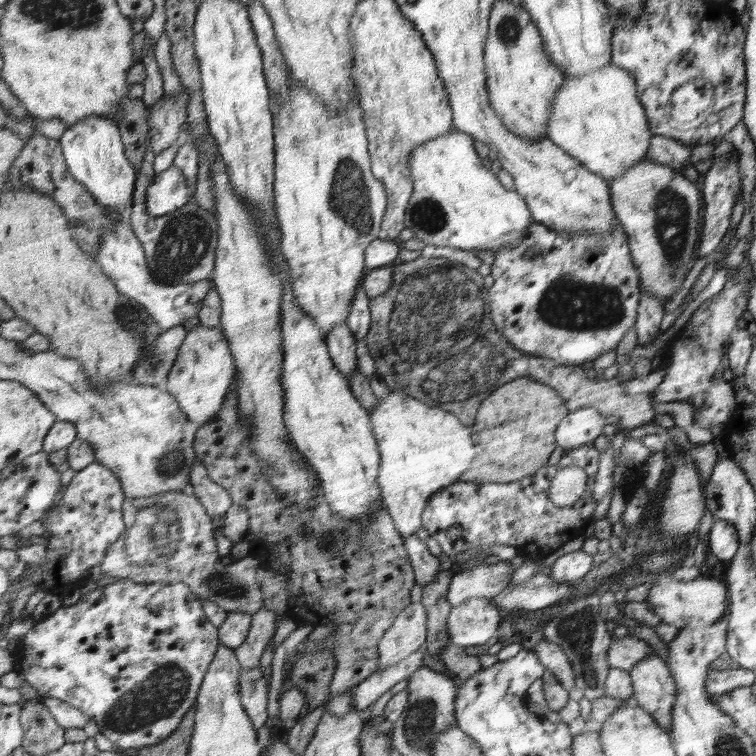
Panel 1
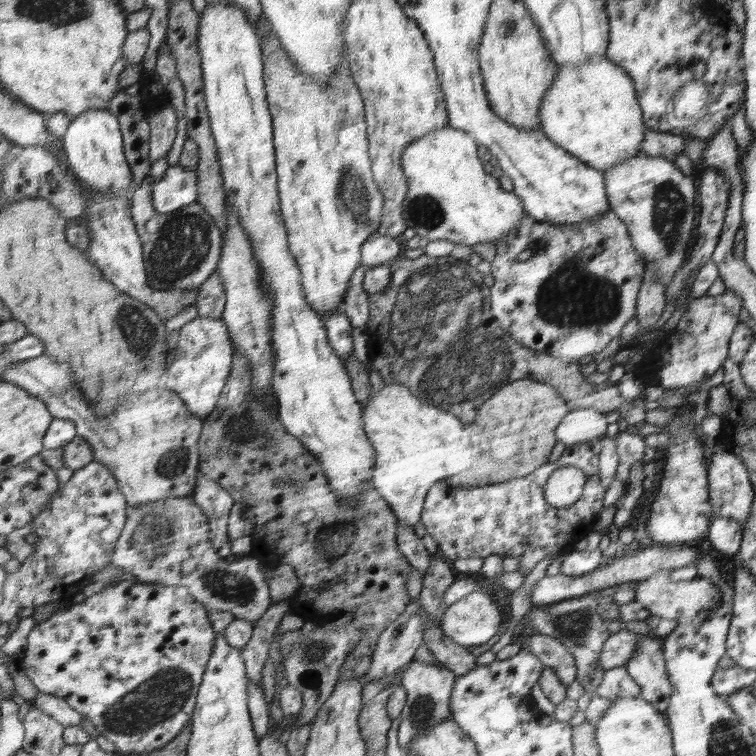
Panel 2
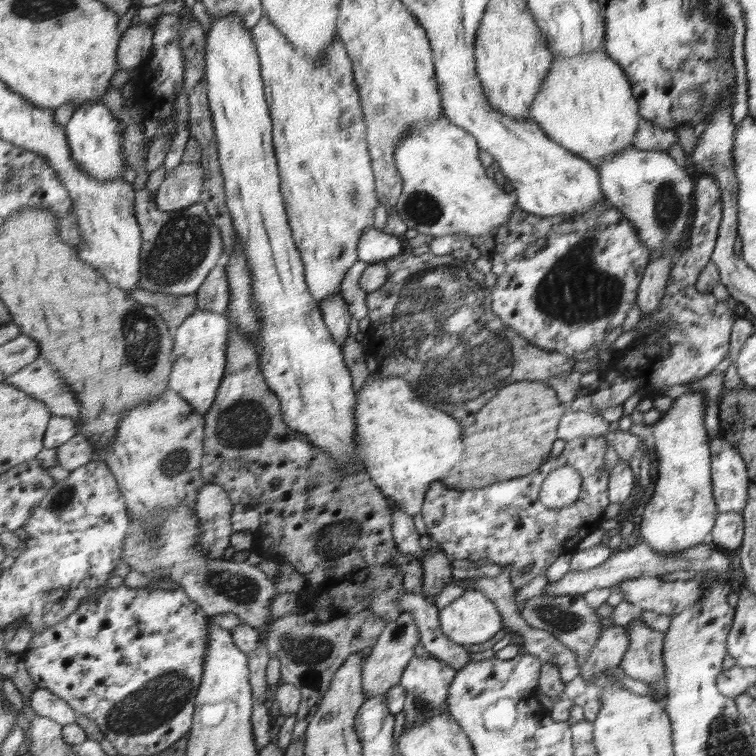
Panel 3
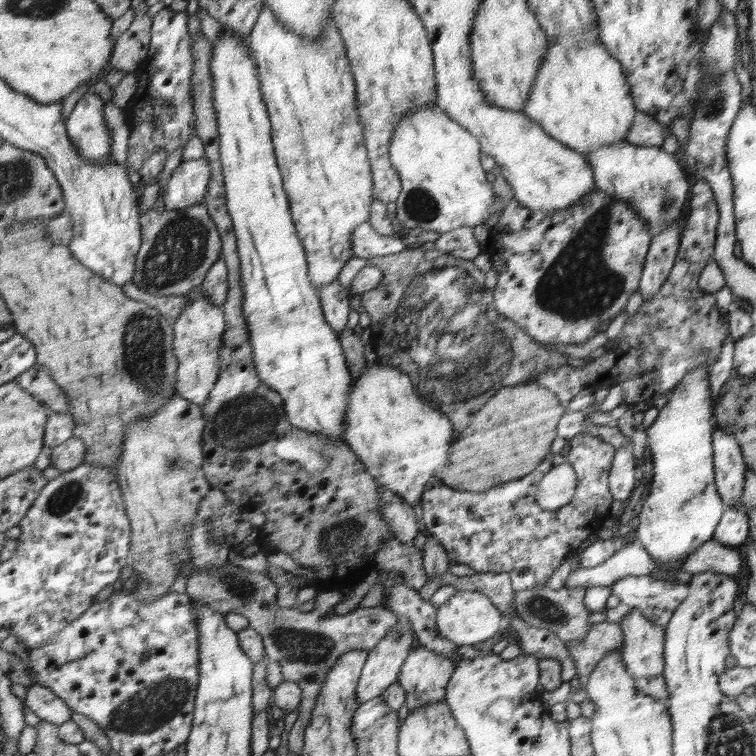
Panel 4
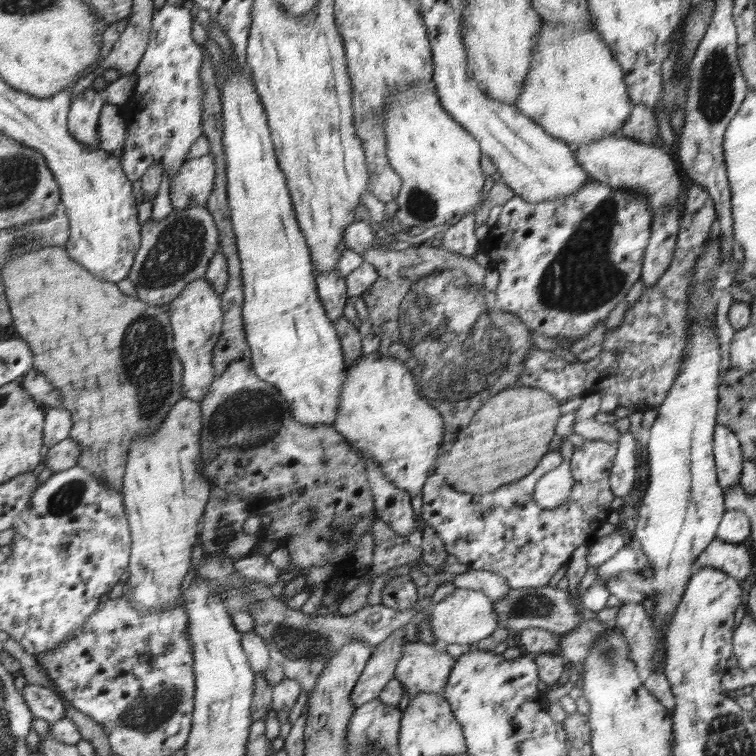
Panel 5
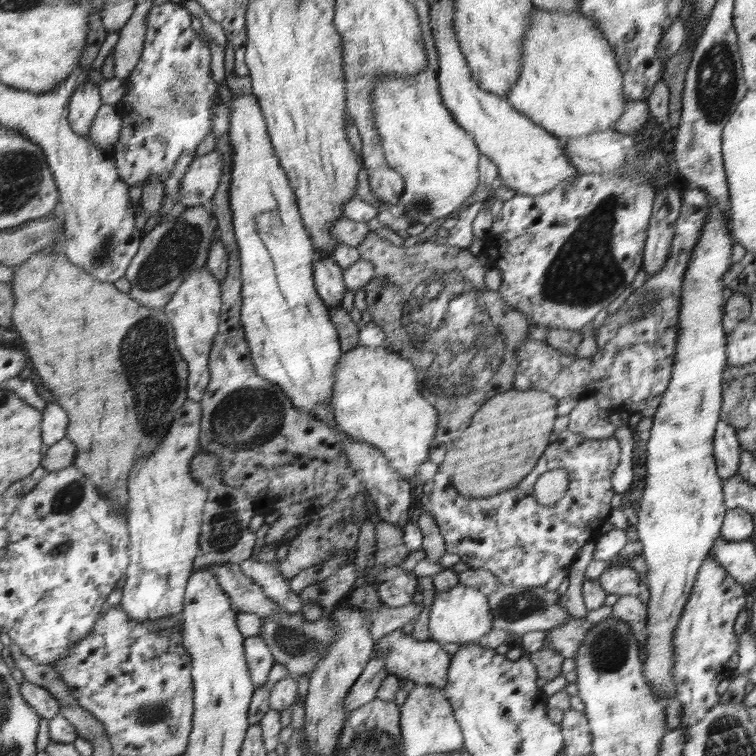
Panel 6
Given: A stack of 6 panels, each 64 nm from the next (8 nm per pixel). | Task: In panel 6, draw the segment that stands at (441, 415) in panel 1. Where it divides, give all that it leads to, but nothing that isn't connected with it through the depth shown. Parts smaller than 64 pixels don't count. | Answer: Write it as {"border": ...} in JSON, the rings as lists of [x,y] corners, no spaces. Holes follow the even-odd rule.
{"border":[[[358,343],[336,364],[331,406],[341,432],[350,435],[354,441],[366,441],[382,450],[382,455],[388,458],[388,465],[415,486],[413,477],[419,474],[424,459],[428,459],[432,451],[438,414],[424,396],[420,381],[416,382],[412,364],[385,346],[366,348]]]}

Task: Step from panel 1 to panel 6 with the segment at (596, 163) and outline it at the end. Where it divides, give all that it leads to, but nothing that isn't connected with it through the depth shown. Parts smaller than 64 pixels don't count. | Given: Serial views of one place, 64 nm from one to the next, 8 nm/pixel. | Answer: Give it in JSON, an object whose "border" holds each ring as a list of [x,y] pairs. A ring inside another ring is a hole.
{"border":[[[534,3],[532,6],[534,12],[531,12],[532,26],[528,27],[525,38],[523,74],[506,99],[556,137],[578,137],[615,128],[624,114],[627,99],[624,98],[622,72],[603,31],[595,21],[577,12],[549,12],[536,8]]]}

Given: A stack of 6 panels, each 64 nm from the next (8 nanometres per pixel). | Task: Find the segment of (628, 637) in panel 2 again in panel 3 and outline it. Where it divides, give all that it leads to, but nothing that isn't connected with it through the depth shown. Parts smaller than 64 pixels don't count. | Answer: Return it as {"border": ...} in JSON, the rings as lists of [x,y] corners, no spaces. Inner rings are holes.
{"border":[[[613,625],[601,629],[592,651],[586,657],[577,657],[579,674],[583,680],[610,668],[617,668],[628,651],[630,638],[622,626]]]}

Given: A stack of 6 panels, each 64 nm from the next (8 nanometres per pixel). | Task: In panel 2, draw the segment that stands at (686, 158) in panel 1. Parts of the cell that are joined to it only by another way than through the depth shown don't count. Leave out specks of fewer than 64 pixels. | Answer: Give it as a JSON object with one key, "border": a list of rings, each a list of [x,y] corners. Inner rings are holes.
{"border":[[[647,129],[642,143],[642,153],[650,156],[660,156],[674,161],[684,151],[684,136]]]}

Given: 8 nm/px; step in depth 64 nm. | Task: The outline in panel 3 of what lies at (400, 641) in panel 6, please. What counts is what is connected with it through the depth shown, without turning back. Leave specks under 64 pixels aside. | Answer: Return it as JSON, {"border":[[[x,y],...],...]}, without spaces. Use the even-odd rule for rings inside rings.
{"border":[[[412,655],[412,658],[404,667],[404,671],[402,671],[399,682],[399,685],[405,690],[405,703],[403,706],[405,712],[404,729],[426,721],[432,715],[438,715],[440,711],[448,711],[447,690],[448,685],[452,683],[452,679],[456,675],[456,671],[455,668],[452,668],[452,665],[442,662],[434,655],[428,655],[426,658]]]}

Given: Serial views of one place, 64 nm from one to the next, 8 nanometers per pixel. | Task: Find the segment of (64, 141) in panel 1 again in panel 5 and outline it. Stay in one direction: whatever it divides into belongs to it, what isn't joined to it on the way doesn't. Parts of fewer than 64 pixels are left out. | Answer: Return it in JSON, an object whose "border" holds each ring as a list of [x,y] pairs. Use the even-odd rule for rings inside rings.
{"border":[[[90,86],[76,96],[71,103],[70,114],[67,116],[70,131],[80,142],[88,145],[92,152],[102,150],[99,148],[101,141],[98,133],[98,119],[106,102],[105,93],[98,92]]]}

